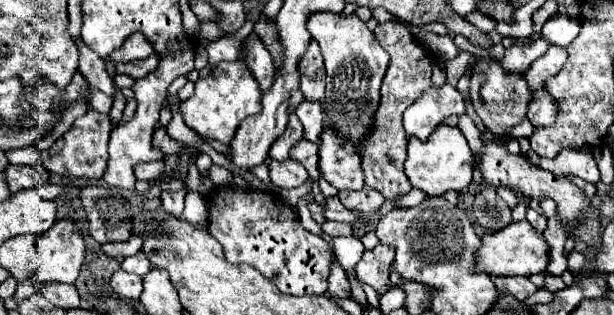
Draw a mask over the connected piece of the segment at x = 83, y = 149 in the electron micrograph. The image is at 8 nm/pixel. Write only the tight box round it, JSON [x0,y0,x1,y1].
[40,109,112,179]

